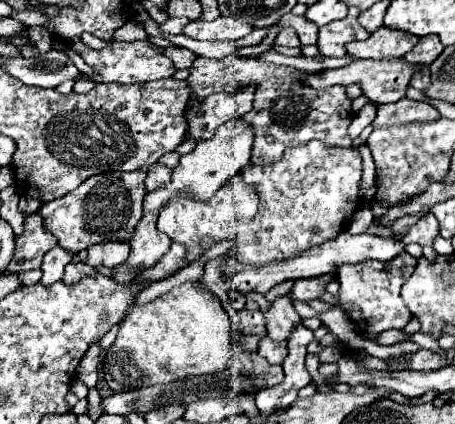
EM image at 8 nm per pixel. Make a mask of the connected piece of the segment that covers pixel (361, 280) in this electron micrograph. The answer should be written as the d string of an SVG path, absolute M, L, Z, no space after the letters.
M408 253L394 257L392 261L362 261L356 265L340 265L336 277L340 281L338 299L342 301L342 311L356 323L364 337L374 339L384 329L402 329L410 319L406 305L400 301L400 287L412 275L416 259Z

